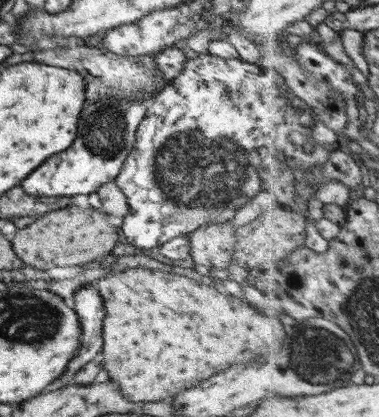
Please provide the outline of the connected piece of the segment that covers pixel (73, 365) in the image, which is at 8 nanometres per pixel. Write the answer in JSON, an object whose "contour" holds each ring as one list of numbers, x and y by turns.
{"contour":[[94,283,83,284,73,294,72,310,76,313,78,328,80,328,80,346,74,352,74,358,70,358,64,374,48,384,40,394,46,394,50,390,56,390,64,386,86,362,90,362,100,352,100,322,104,316,102,310,102,298,98,294,98,288]]}

